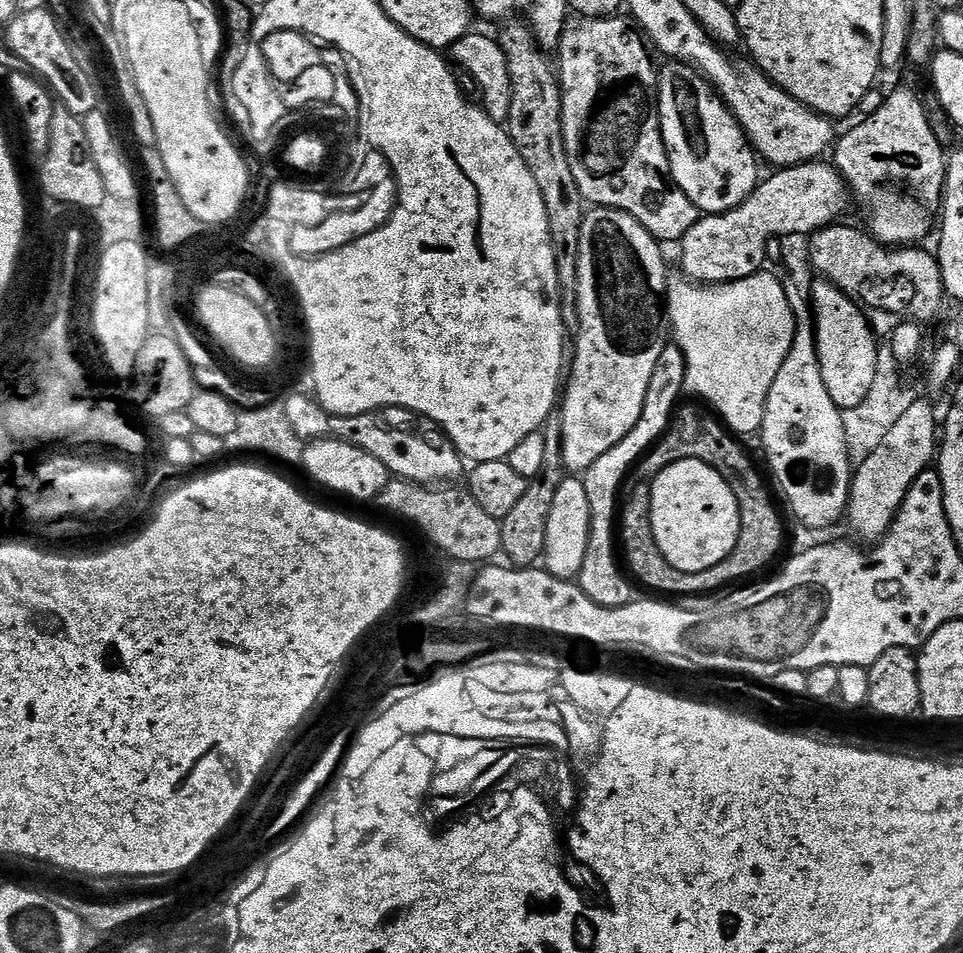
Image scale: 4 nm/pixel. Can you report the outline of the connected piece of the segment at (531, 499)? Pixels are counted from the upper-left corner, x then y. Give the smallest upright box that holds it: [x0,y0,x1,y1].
[500,415,566,566]

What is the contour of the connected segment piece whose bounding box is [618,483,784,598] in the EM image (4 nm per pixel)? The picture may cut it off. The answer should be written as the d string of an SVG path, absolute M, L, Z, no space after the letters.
M765 483L756 484L756 492L740 492L740 497L736 499L740 507L740 537L736 549L722 562L718 562L718 566L702 570L698 574L686 574L682 570L674 570L674 566L666 562L662 550L658 550L658 542L652 533L650 508L647 503L628 504L625 508L623 505L618 516L618 540L622 545L622 560L626 568L628 563L627 571L629 573L632 571L646 587L653 588L656 591L653 593L669 592L672 595L669 597L680 598L676 596L700 596L703 592L716 591L719 593L732 586L727 584L732 584L735 580L766 567L784 548L784 524L780 521L780 512L776 509L776 504L768 493L769 490L769 485Z

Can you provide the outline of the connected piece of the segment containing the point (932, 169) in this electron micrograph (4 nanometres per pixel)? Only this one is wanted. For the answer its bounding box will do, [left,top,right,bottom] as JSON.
[834,88,946,246]

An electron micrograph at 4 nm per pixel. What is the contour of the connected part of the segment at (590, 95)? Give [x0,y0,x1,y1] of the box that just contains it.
[558,14,702,245]

